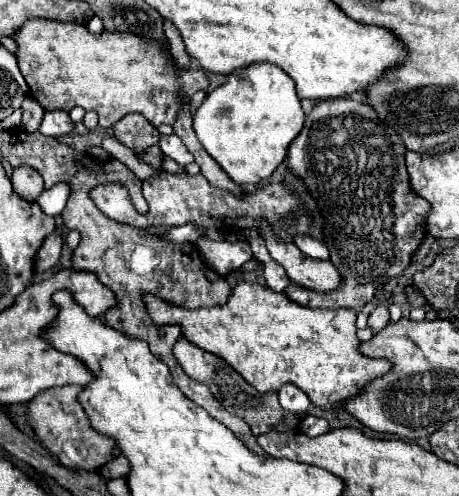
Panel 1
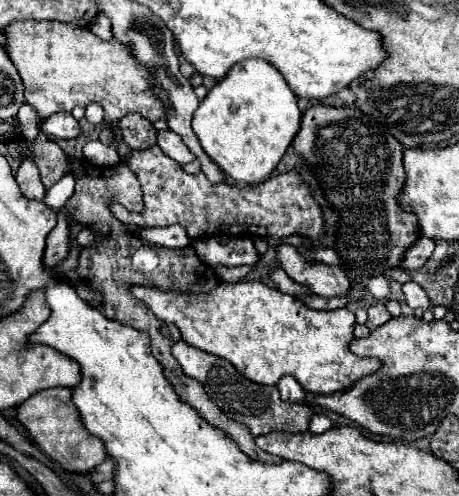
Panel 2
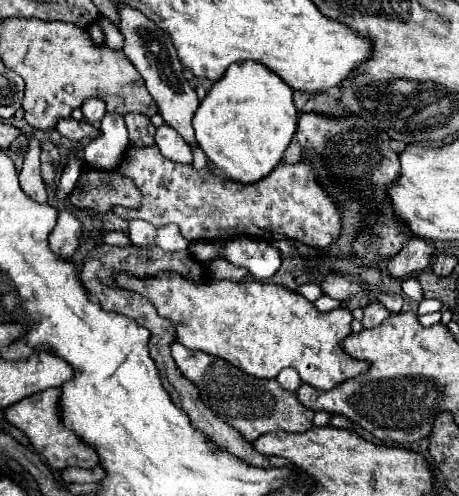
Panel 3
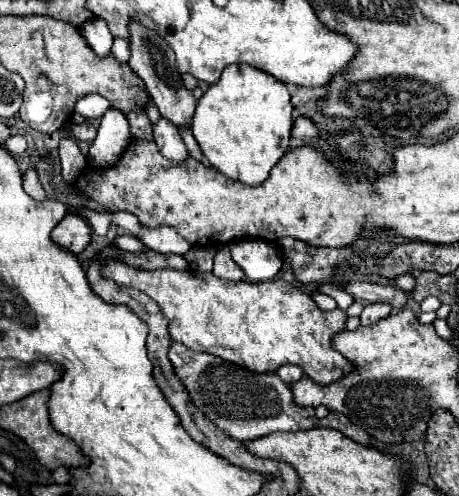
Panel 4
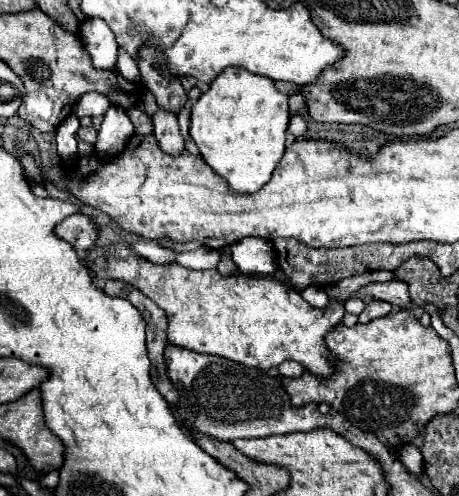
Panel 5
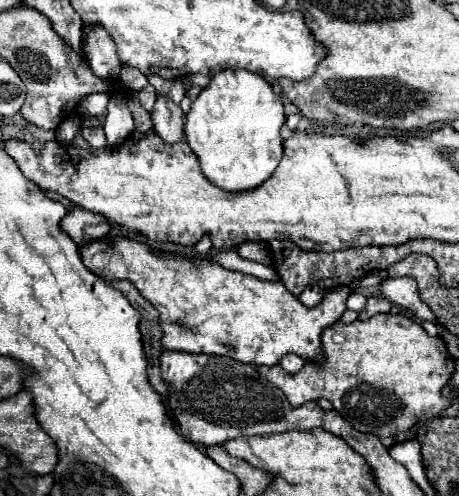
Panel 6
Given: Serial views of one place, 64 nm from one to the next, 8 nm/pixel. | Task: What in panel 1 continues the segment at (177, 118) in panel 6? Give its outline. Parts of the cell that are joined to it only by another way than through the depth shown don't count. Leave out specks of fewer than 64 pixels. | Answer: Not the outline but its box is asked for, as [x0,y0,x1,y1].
[160,134,194,166]

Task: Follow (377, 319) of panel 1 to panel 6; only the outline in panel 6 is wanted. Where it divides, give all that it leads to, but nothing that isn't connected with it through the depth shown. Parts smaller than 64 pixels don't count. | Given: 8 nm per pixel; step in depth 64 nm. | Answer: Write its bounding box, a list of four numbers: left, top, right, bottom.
[358,296,392,320]

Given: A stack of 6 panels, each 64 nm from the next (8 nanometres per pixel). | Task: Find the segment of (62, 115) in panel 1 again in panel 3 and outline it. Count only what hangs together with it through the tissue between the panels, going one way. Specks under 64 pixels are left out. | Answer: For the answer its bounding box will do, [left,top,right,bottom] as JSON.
[56,118,98,142]

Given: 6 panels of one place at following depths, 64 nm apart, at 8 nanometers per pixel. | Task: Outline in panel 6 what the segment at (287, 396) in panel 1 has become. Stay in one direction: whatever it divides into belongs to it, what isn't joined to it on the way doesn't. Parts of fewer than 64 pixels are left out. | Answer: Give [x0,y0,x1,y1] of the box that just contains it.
[280,354,306,374]

